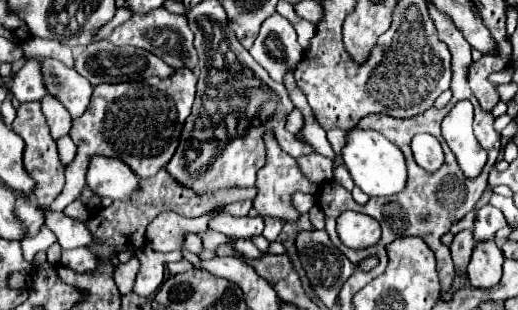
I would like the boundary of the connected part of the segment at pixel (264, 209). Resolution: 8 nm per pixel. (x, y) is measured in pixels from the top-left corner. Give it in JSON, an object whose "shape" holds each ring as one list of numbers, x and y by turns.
{"shape":[[271,134,265,136,265,142,267,142,267,162,265,166,257,172,257,188,259,188,259,194,253,202,253,206,257,208,257,212,261,216,279,216,281,220,297,220,299,218,299,212,291,206,291,194,301,190,305,194,315,194,317,192,317,184,309,182,303,172,299,170,297,166,297,160,289,154,285,154,279,144,273,140]]}

